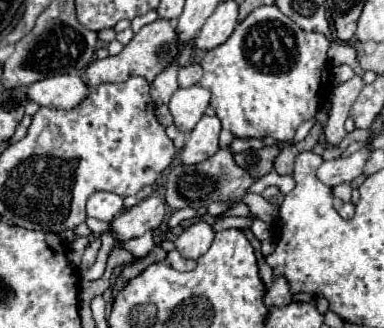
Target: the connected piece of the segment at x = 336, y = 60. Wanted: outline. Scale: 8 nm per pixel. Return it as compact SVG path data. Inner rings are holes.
M350 43L330 47L328 49L328 59L330 59L332 65L350 65L358 77L364 75L364 71L360 69L360 65L356 61L356 51L354 51L354 47Z

